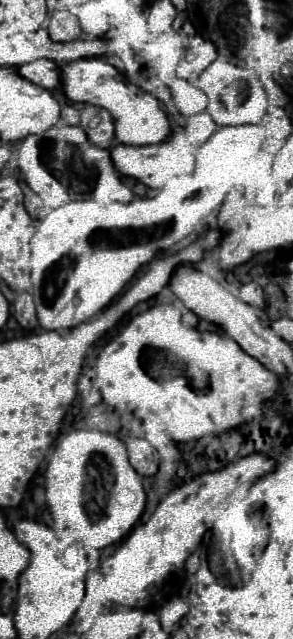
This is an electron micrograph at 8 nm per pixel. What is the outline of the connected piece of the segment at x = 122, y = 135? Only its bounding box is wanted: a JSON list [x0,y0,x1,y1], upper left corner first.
[60,58,170,144]

